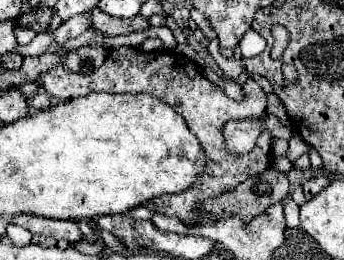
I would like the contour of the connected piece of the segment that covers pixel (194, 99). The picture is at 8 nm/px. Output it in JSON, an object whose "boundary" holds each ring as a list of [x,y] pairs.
{"boundary":[[[115,47],[107,53],[107,59],[101,67],[97,67],[91,73],[73,73],[65,69],[63,65],[57,65],[41,75],[43,87],[47,93],[51,93],[59,101],[71,101],[77,97],[85,97],[95,91],[103,93],[147,93],[151,97],[157,97],[165,101],[173,111],[183,115],[187,121],[187,127],[191,133],[197,135],[203,153],[205,153],[205,171],[197,177],[197,181],[187,189],[177,195],[159,195],[149,201],[159,213],[179,217],[183,223],[191,223],[197,217],[197,203],[205,201],[207,197],[221,195],[223,191],[229,191],[243,183],[247,177],[263,173],[265,169],[271,167],[271,135],[269,131],[263,131],[255,149],[249,155],[243,157],[231,157],[227,155],[225,143],[223,143],[223,123],[229,119],[261,119],[265,115],[267,107],[267,95],[261,91],[261,87],[253,81],[247,79],[243,85],[245,99],[243,101],[233,101],[229,99],[219,87],[215,87],[203,71],[197,67],[195,61],[187,59],[185,55],[179,55],[177,51],[157,51],[157,53],[147,53],[135,47]]]}

